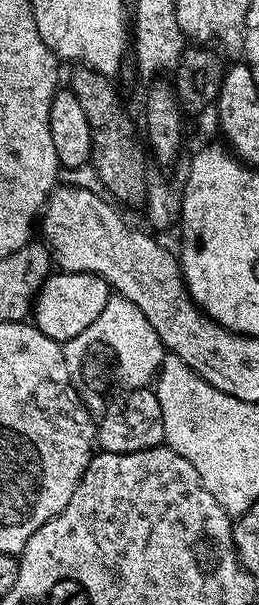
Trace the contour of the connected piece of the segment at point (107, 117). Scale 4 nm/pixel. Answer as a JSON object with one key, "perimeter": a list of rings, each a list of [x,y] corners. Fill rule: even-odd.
{"perimeter":[[[88,68],[74,70],[77,71],[73,74],[71,88],[75,92],[75,97],[79,99],[79,105],[83,108],[83,113],[87,116],[87,128],[91,128],[91,156],[89,162],[92,163],[95,172],[98,173],[100,185],[104,188],[104,191],[107,190],[105,192],[114,203],[120,204],[122,207],[140,207],[149,193],[151,177],[149,178],[148,172],[145,171],[147,150],[139,137],[138,127],[137,130],[133,127],[133,122],[129,119],[128,112],[121,104],[121,98],[117,95],[116,88],[109,83],[112,81],[106,75]]]}

